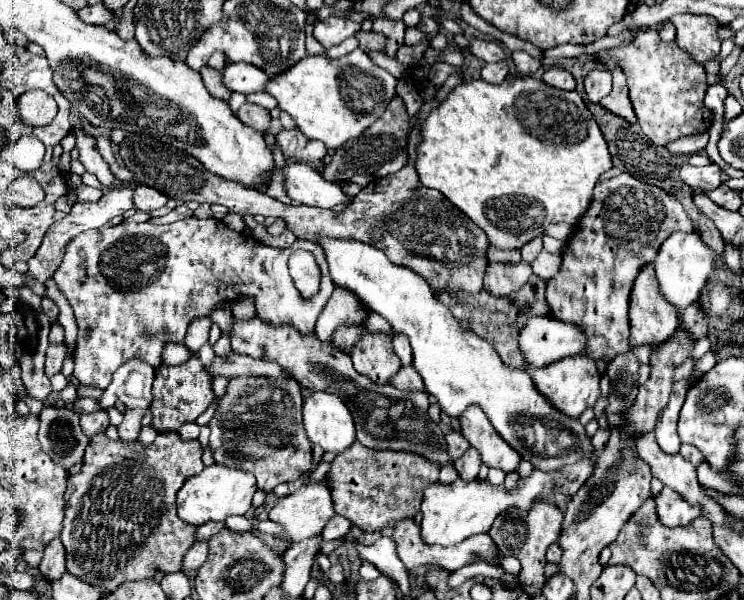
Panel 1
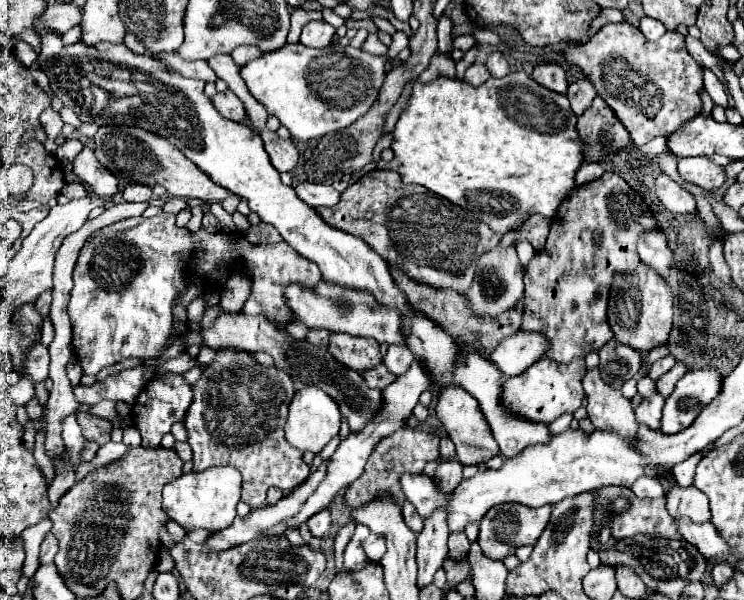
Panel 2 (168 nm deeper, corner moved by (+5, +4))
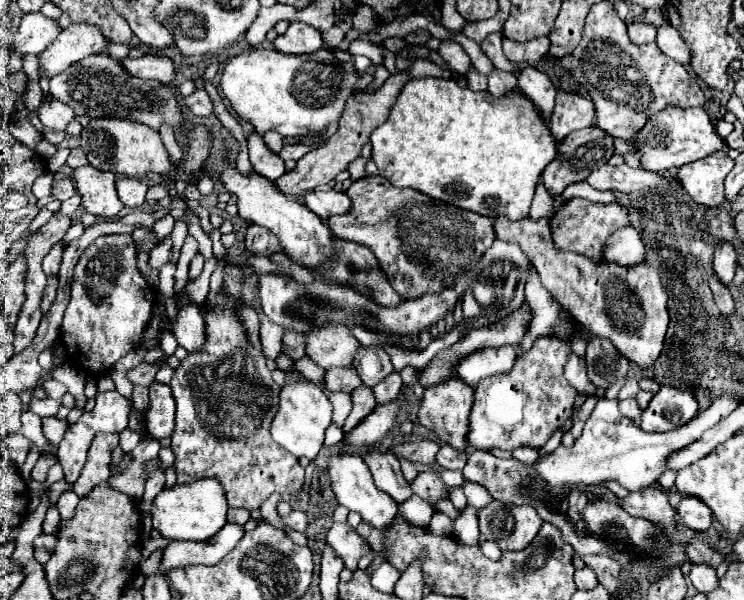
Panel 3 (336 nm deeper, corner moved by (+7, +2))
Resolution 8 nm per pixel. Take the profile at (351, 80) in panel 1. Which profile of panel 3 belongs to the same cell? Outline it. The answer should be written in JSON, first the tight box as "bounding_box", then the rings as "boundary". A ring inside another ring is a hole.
{"bounding_box":[220,44,358,138],"boundary":[[[266,44],[266,46],[244,50],[242,54],[230,58],[220,72],[220,90],[224,98],[230,102],[232,110],[244,122],[248,122],[260,136],[264,136],[268,130],[276,130],[282,136],[300,138],[300,136],[314,136],[326,130],[330,122],[340,120],[346,100],[354,94],[352,86],[356,84],[356,80],[358,76],[354,72],[354,62],[350,60],[350,62],[338,64],[334,58],[334,52],[330,50],[322,48],[314,54],[292,56],[292,54],[276,52],[270,44]]]}

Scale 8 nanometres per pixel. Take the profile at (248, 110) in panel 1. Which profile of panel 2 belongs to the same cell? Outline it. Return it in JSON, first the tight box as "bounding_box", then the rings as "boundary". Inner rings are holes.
{"bounding_box":[212,90,246,122],"boundary":[[[232,90],[216,94],[212,98],[212,102],[224,118],[234,120],[234,122],[246,122],[246,108],[242,106],[242,102],[236,98],[236,94]]]}

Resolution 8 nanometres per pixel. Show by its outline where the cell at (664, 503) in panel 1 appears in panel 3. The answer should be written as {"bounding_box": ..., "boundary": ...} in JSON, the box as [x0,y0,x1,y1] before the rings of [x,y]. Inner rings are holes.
{"bounding_box":[678,498,712,532],"boundary":[[[682,498],[680,506],[678,506],[678,514],[680,514],[682,522],[696,532],[706,532],[712,524],[710,508],[698,498]]]}

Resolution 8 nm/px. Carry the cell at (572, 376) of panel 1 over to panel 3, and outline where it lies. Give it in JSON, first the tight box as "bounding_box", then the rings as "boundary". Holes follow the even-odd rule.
{"bounding_box":[468,336,578,448],"boundary":[[[556,336],[538,338],[532,350],[516,360],[512,372],[480,380],[474,388],[474,406],[468,424],[468,448],[542,448],[564,424],[564,420],[570,418],[578,394],[564,378],[564,364],[568,354],[570,342],[564,342]]]}

